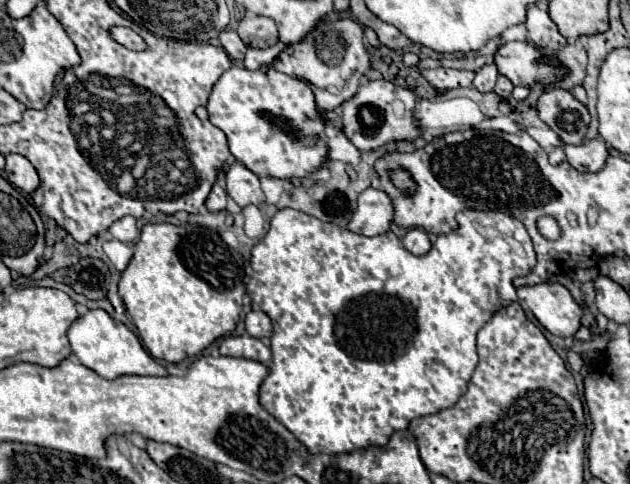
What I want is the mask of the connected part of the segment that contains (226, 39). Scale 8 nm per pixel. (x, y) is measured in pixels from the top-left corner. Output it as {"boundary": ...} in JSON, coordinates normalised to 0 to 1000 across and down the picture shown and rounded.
{"boundary":[[[357,58],[357,62],[351,62],[348,66],[348,91],[360,103],[360,112],[370,120],[370,124],[386,124],[386,112],[389,112],[389,95],[386,95],[386,87],[383,87],[383,79],[376,74],[376,66],[373,62],[363,62],[363,58]]]}

